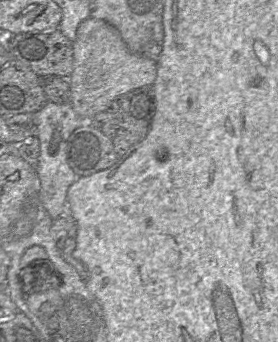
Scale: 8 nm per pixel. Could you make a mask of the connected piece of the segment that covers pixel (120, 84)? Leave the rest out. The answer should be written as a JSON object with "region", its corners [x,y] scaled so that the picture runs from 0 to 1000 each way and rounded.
{"region":[[[317,50],[281,79],[263,120],[263,208],[245,228],[252,304],[309,354],[378,327],[424,281],[475,263],[543,254],[565,222],[561,181],[478,158],[428,91],[392,67]]]}

